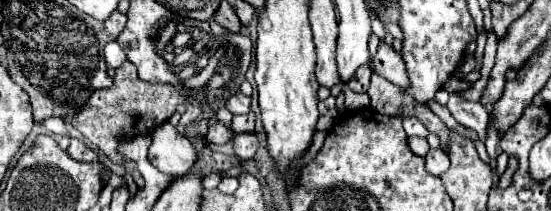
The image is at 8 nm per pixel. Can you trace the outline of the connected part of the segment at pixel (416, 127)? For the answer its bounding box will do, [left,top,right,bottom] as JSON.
[402,118,430,138]

